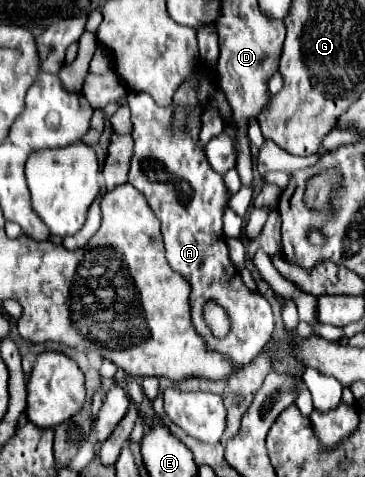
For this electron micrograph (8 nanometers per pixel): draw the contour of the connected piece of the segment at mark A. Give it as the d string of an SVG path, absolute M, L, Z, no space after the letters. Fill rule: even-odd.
M136 92L128 94L128 106L132 110L132 124L134 124L134 130L132 130L134 156L130 162L128 182L138 192L144 194L144 198L152 206L154 214L162 222L166 260L168 260L170 268L176 270L178 274L182 274L184 278L188 278L188 282L192 286L190 308L192 308L192 324L194 324L196 332L204 338L204 342L210 350L224 354L228 360L232 360L232 364L236 368L241 368L246 364L246 360L252 360L264 348L264 344L270 342L272 330L274 330L274 318L272 318L272 310L270 310L268 300L262 294L260 296L252 294L246 288L246 284L242 282L238 270L236 270L236 280L234 280L234 264L228 258L226 238L222 232L222 218L224 218L224 210L228 206L230 196L228 196L222 176L216 174L212 170L212 166L208 166L208 160L204 158L204 148L198 146L198 134L200 134L200 126L202 126L202 122L200 122L202 108L200 106L160 108L160 106L156 106L156 102L152 102L152 98L148 94L136 94ZM210 300L218 302L224 310L228 310L232 314L232 330L226 338L216 338L212 334L212 330L208 330L208 324L204 322L204 304Z

